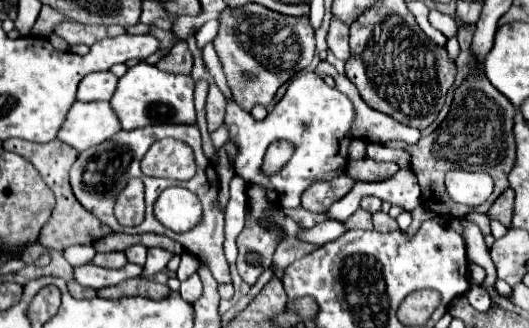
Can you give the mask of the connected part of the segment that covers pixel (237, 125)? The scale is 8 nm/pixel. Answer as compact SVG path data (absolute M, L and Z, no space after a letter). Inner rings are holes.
M301 72L295 76L283 98L273 106L273 110L263 118L255 120L249 112L241 110L235 100L227 100L225 126L229 130L229 142L237 146L237 156L233 162L235 174L239 174L247 184L263 186L269 202L279 204L281 208L299 206L301 192L317 180L327 180L345 170L347 164L347 148L351 142L349 126L353 122L353 106L345 94L339 90L325 86L323 78L315 72ZM273 140L289 140L295 146L295 154L289 164L275 176L263 176L259 166L263 162L263 154Z

